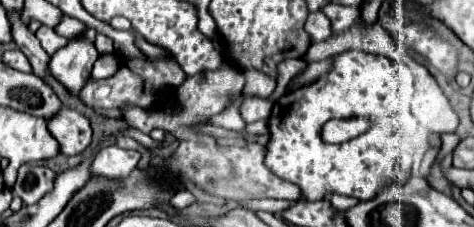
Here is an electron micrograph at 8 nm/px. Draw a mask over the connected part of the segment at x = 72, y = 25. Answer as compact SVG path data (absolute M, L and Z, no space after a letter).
M64 16L62 22L56 26L56 32L58 32L60 36L66 36L66 38L78 38L78 34L82 34L82 32L86 32L86 30L88 30L86 24L82 24L80 20L74 20L74 18L70 18L70 16Z

